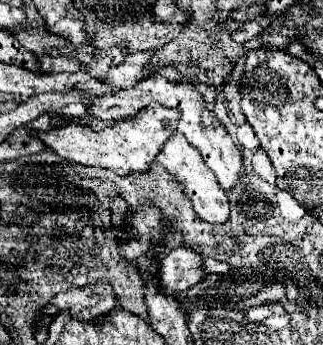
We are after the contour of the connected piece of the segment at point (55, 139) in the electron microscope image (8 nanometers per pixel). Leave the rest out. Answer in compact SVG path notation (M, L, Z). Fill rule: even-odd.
M158 103L144 107L138 115L126 117L118 121L112 127L106 127L102 131L94 131L88 125L74 123L72 117L60 117L60 113L48 113L52 123L58 123L60 119L66 119L66 123L40 133L42 143L56 151L62 159L72 161L72 163L82 163L82 165L94 165L94 167L108 167L114 169L116 173L132 173L132 171L146 171L162 145L168 141L168 137L176 131L176 123L180 119L180 113L176 109L162 107Z

